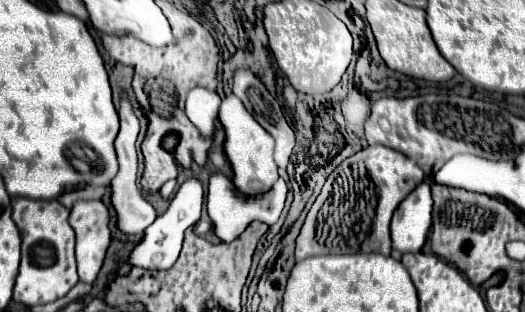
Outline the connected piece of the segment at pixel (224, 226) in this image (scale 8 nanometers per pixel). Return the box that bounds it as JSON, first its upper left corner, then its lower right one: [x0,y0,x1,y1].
[207,173,287,243]

